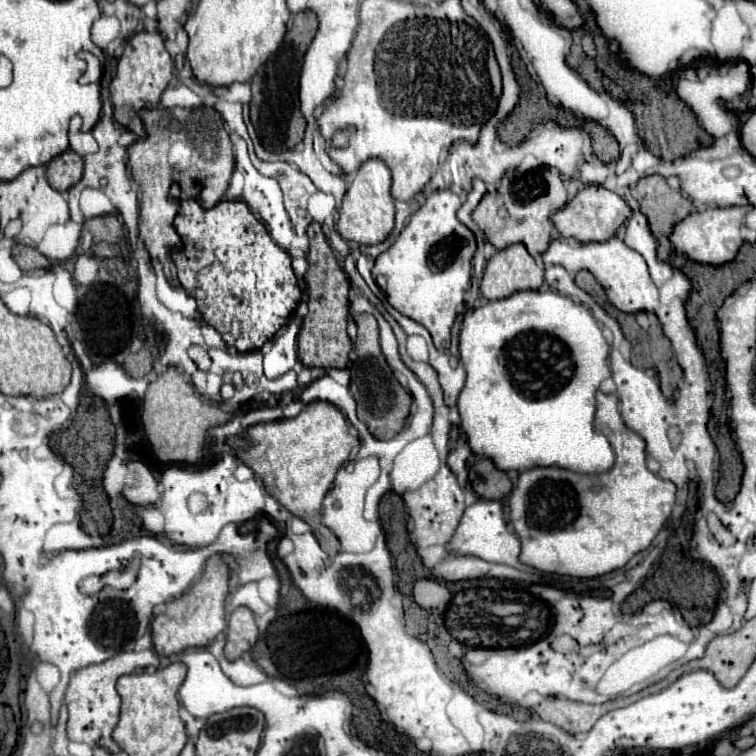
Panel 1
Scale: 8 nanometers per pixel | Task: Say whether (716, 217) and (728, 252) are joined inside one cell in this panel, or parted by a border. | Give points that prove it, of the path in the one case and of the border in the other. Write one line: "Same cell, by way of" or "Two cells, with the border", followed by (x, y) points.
Same cell, by way of (718, 244), (726, 253)

